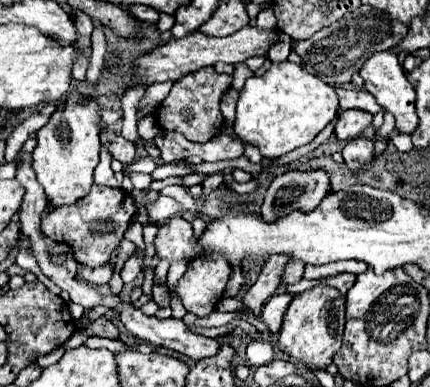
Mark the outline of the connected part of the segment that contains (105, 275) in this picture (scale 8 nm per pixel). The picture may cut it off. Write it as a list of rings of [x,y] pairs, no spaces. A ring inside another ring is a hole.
[[[117,252],[113,254],[113,262],[111,264],[105,264],[105,266],[99,266],[99,268],[79,268],[77,278],[87,282],[87,284],[91,284],[91,286],[105,286],[111,280],[115,258],[117,258]]]

